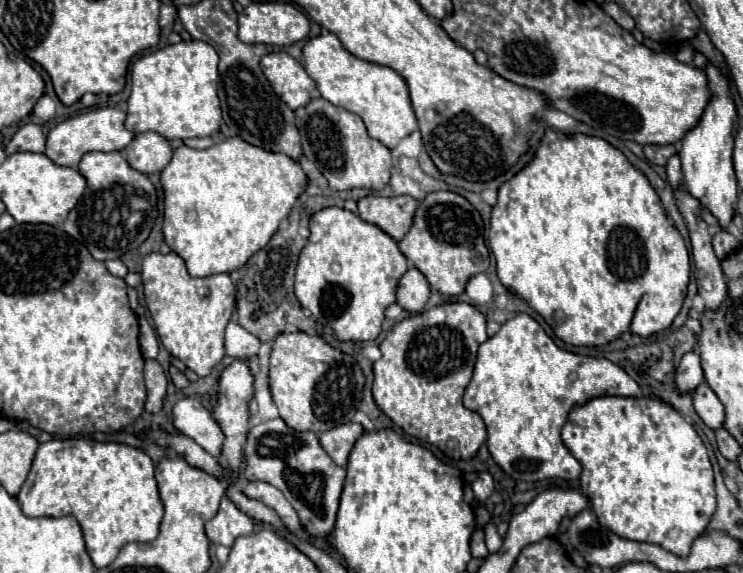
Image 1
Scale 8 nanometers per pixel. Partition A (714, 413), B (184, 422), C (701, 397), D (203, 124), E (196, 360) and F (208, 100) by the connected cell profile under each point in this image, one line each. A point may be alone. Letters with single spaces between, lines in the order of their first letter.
A C
B
D F
E

